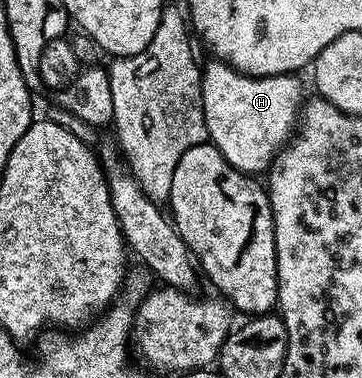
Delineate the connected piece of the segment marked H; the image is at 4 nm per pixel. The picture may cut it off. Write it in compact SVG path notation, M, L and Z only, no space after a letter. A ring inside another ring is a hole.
M211 59L201 69L203 75L203 110L205 111L205 127L210 144L221 151L225 160L242 173L262 174L270 169L271 161L279 154L279 150L291 140L299 124L299 114L305 104L303 85L293 73L269 75L268 77L251 77L234 69L226 61Z

